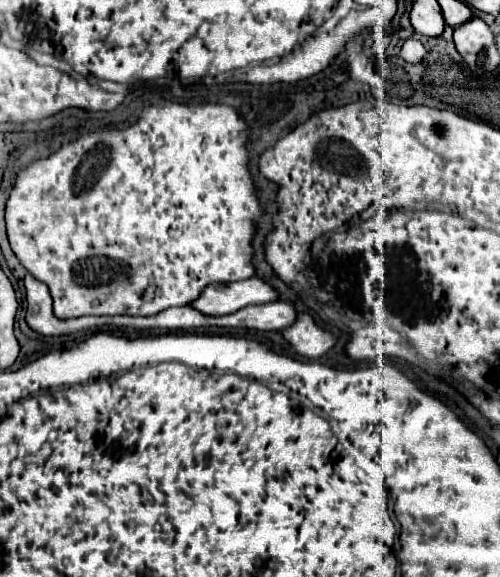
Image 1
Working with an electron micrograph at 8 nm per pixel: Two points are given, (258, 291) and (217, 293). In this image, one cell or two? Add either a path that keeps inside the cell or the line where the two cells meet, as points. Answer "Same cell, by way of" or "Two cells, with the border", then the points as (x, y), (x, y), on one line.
Same cell, by way of (238, 302)

